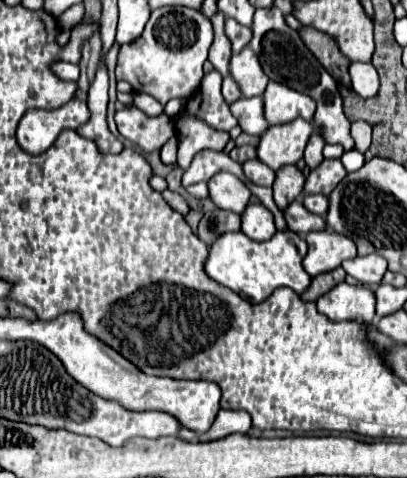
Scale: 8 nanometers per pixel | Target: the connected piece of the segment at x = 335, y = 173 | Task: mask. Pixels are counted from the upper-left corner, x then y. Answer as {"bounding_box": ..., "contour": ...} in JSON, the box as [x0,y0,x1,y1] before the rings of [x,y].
{"bounding_box":[304,159,346,195],"contour":[[[324,159],[318,169],[312,169],[308,173],[308,179],[304,183],[304,193],[322,193],[330,195],[330,191],[344,179],[346,169],[340,159]]]}

